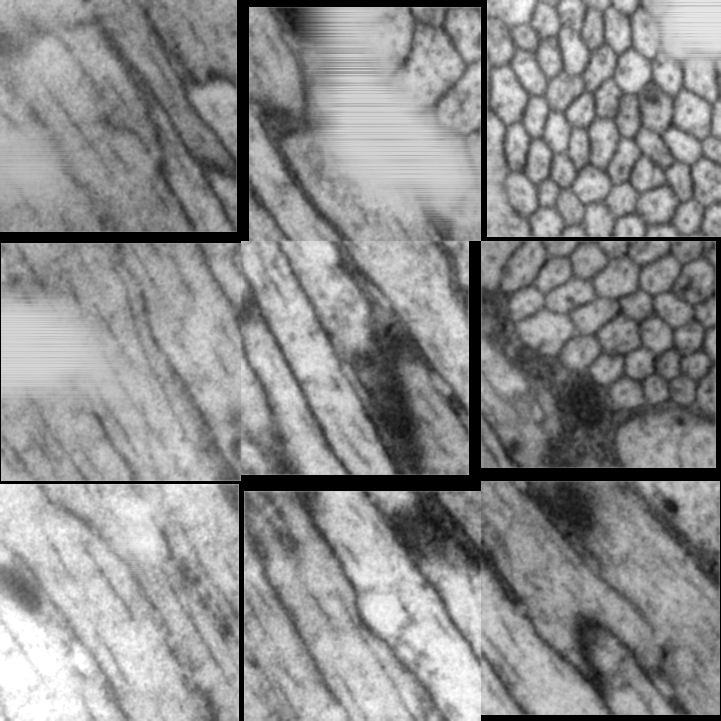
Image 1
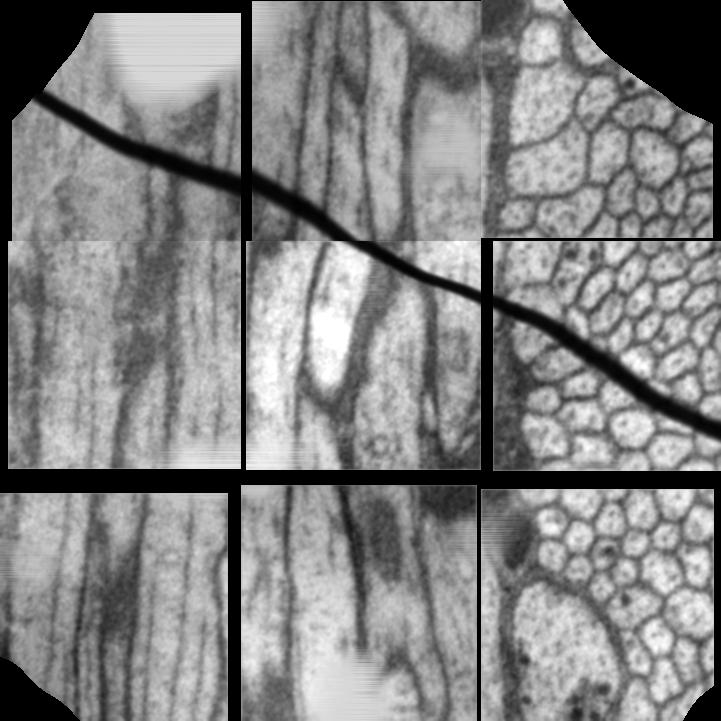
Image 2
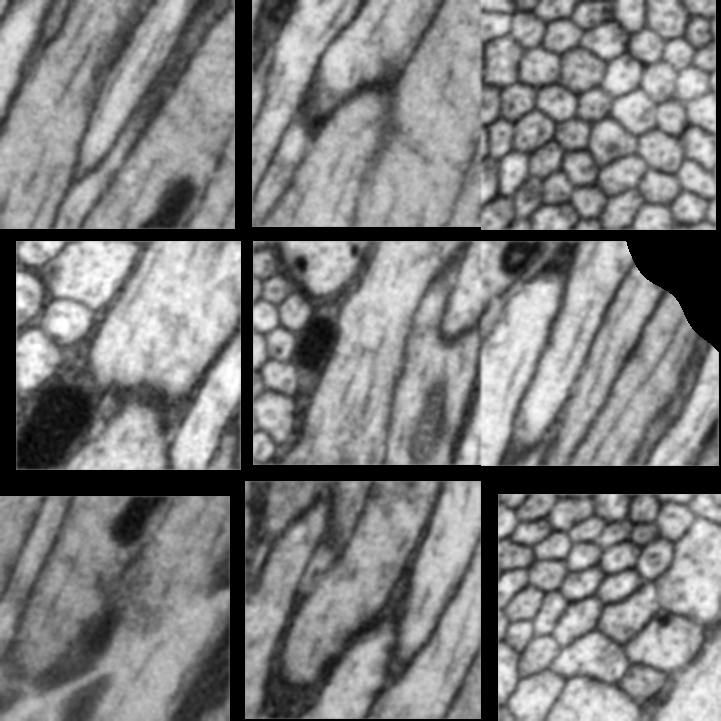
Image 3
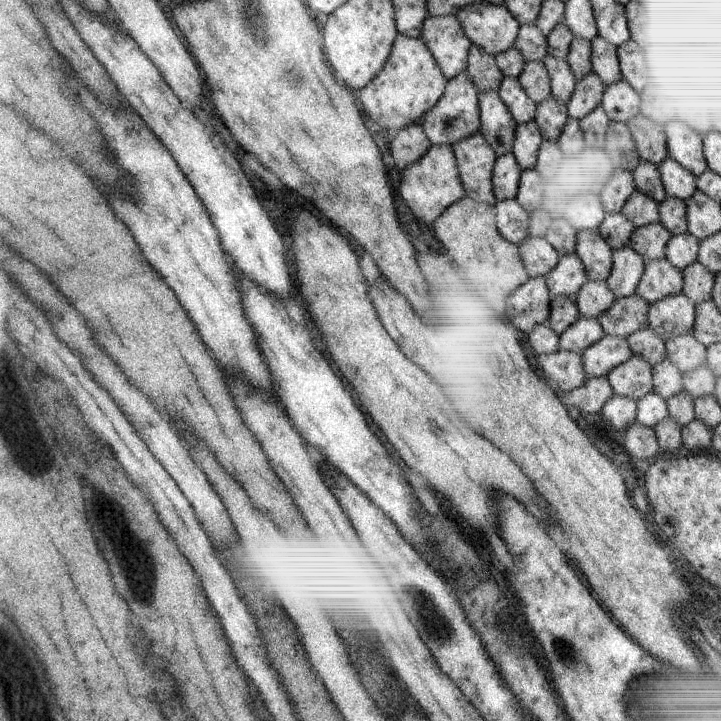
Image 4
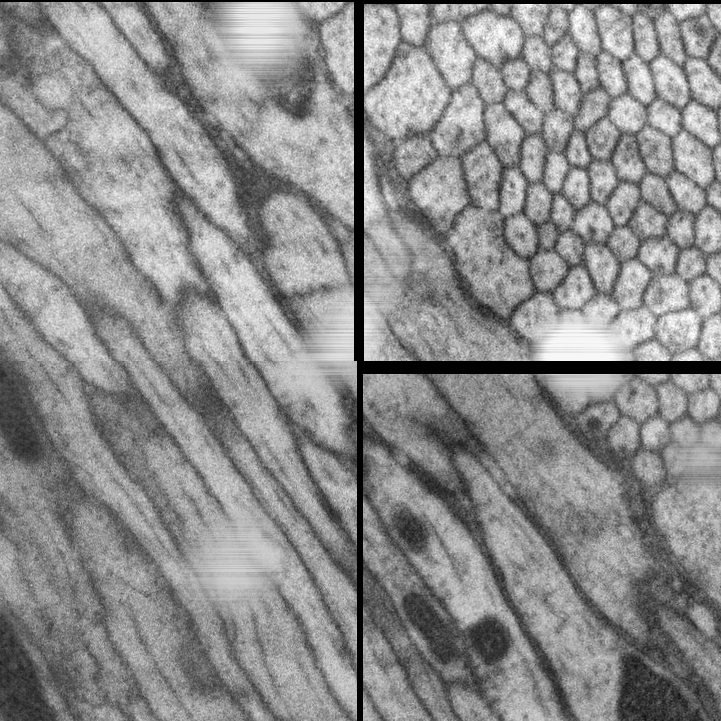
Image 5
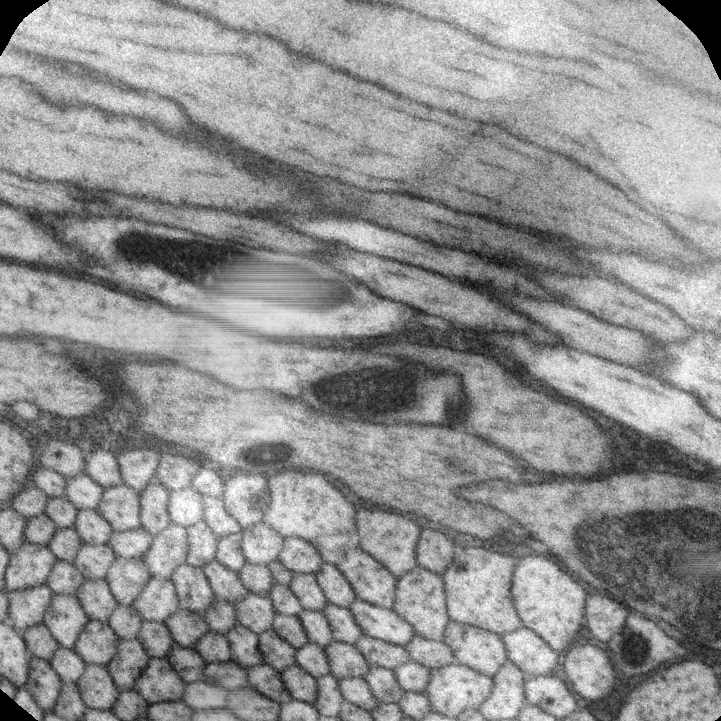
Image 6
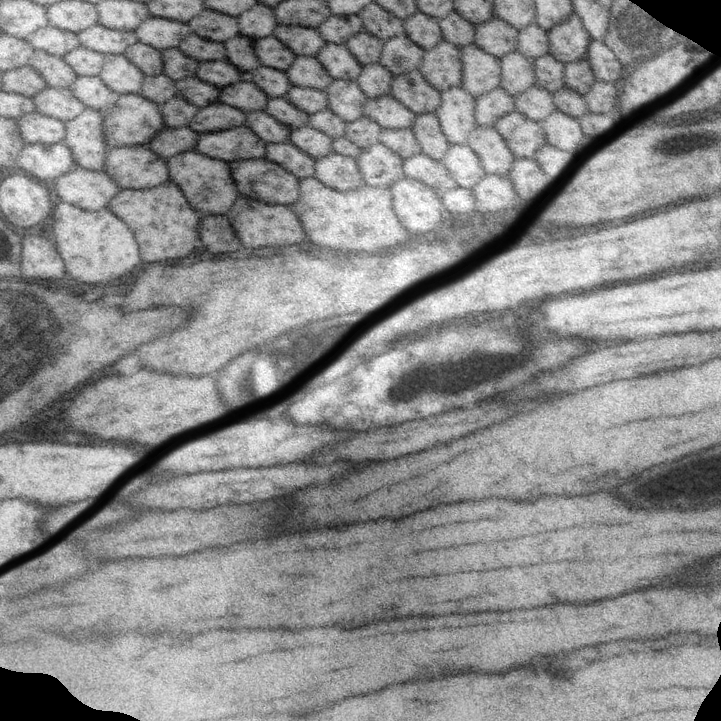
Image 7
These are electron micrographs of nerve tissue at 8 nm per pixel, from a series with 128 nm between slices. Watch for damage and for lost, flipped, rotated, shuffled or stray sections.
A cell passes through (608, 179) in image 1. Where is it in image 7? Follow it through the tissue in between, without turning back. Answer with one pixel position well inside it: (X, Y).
(348, 100)

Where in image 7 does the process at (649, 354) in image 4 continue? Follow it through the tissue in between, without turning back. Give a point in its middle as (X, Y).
(490, 106)

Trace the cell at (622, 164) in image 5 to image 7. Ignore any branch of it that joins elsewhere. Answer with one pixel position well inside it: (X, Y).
(301, 39)

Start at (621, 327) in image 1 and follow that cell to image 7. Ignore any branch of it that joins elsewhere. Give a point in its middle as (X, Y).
(524, 134)

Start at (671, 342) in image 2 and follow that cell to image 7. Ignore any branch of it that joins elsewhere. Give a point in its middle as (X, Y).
(305, 70)

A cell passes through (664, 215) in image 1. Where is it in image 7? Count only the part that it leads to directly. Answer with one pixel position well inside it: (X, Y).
(401, 53)

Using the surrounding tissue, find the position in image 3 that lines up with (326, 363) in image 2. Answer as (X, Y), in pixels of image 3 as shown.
(415, 595)

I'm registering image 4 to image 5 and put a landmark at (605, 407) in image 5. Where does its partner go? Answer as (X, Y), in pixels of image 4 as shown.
(603, 394)

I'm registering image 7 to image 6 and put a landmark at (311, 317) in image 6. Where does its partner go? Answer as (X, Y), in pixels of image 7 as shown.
(413, 358)

